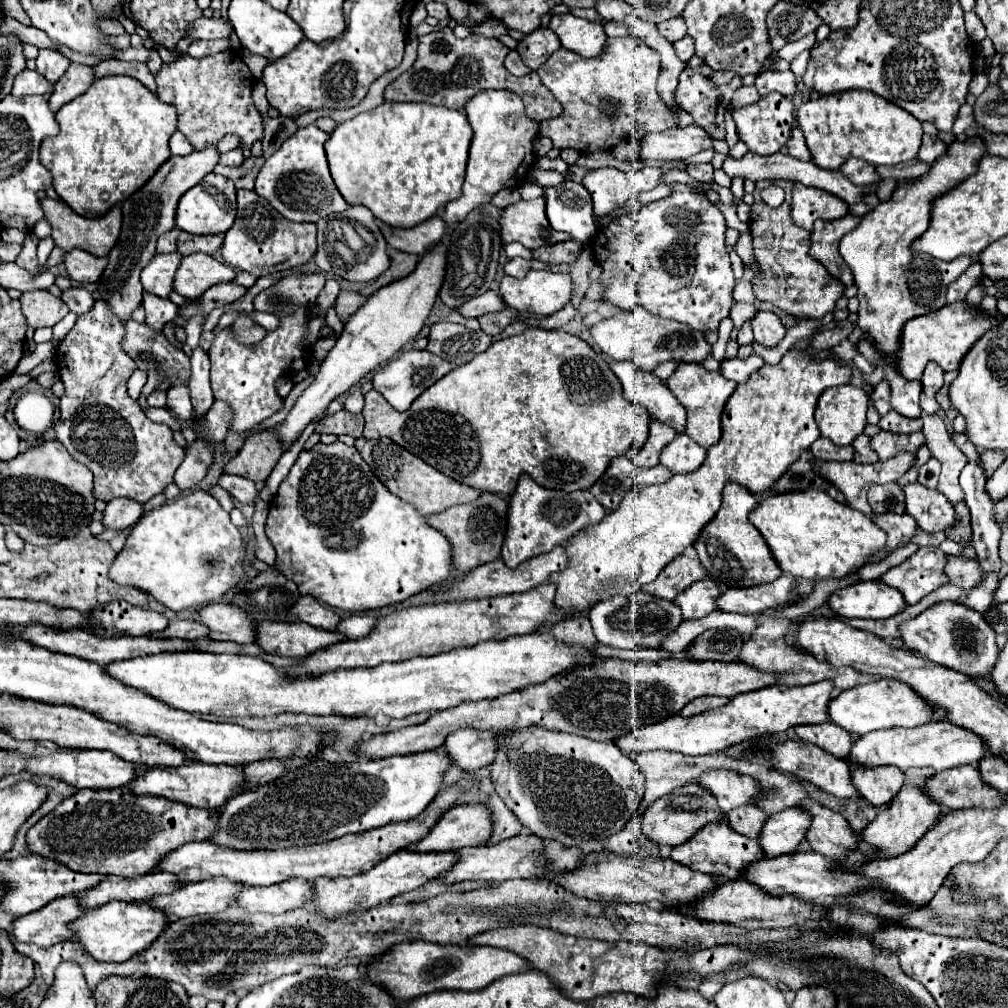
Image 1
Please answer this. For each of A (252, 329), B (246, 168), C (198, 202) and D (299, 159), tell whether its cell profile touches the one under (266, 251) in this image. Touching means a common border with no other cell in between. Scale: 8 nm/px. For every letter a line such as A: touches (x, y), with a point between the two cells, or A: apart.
A: apart
B: touches (245, 189)
C: touches (235, 213)
D: touches (266, 201)

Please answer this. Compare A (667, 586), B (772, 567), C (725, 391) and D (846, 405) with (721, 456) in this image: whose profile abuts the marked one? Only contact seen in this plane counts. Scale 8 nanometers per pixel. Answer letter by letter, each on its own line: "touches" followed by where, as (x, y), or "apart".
A: touches (662, 570)
B: touches (721, 503)
C: touches (720, 418)
D: touches (816, 404)

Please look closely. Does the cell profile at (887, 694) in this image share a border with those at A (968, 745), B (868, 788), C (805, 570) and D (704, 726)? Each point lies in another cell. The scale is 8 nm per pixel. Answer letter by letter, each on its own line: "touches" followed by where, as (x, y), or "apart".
A: touches (902, 726)
B: apart
C: apart
D: touches (826, 706)

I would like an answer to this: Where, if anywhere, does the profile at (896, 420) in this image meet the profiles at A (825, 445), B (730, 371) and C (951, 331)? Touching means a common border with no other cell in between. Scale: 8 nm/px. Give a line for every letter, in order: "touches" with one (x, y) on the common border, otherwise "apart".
A: apart
B: apart
C: apart

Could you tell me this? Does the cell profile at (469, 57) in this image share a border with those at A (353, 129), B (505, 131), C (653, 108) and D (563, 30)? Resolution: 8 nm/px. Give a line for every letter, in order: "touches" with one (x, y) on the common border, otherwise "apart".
A: touches (425, 102)
B: touches (510, 91)
C: touches (554, 97)
D: apart

